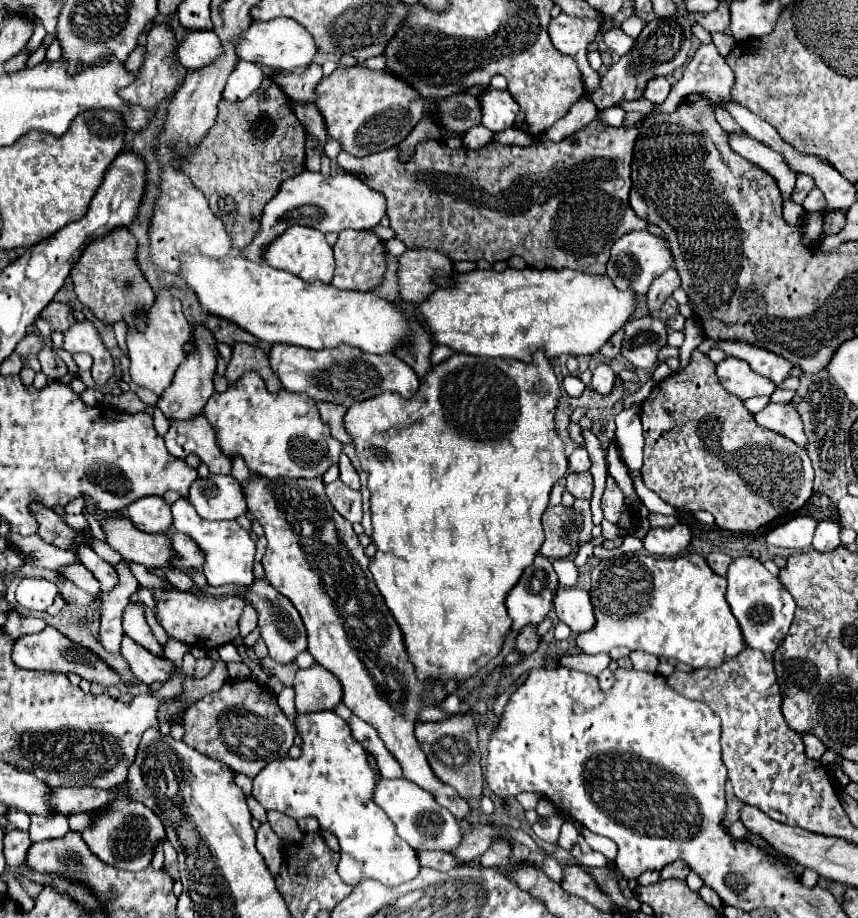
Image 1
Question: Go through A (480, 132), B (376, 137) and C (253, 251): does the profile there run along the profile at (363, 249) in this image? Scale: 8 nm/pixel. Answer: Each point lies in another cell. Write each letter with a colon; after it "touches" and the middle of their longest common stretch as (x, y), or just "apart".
A: apart
B: apart
C: touches (352, 229)

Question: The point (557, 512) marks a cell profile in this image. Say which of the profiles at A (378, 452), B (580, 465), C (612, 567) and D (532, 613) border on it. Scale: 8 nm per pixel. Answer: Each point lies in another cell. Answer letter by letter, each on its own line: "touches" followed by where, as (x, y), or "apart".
A: touches (542, 528)
B: apart
C: apart
D: touches (544, 556)

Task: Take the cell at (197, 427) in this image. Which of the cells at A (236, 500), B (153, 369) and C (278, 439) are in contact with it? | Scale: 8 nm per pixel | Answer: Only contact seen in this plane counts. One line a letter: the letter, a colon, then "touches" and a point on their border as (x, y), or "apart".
A: touches (220, 473)
B: apart
C: touches (215, 437)

